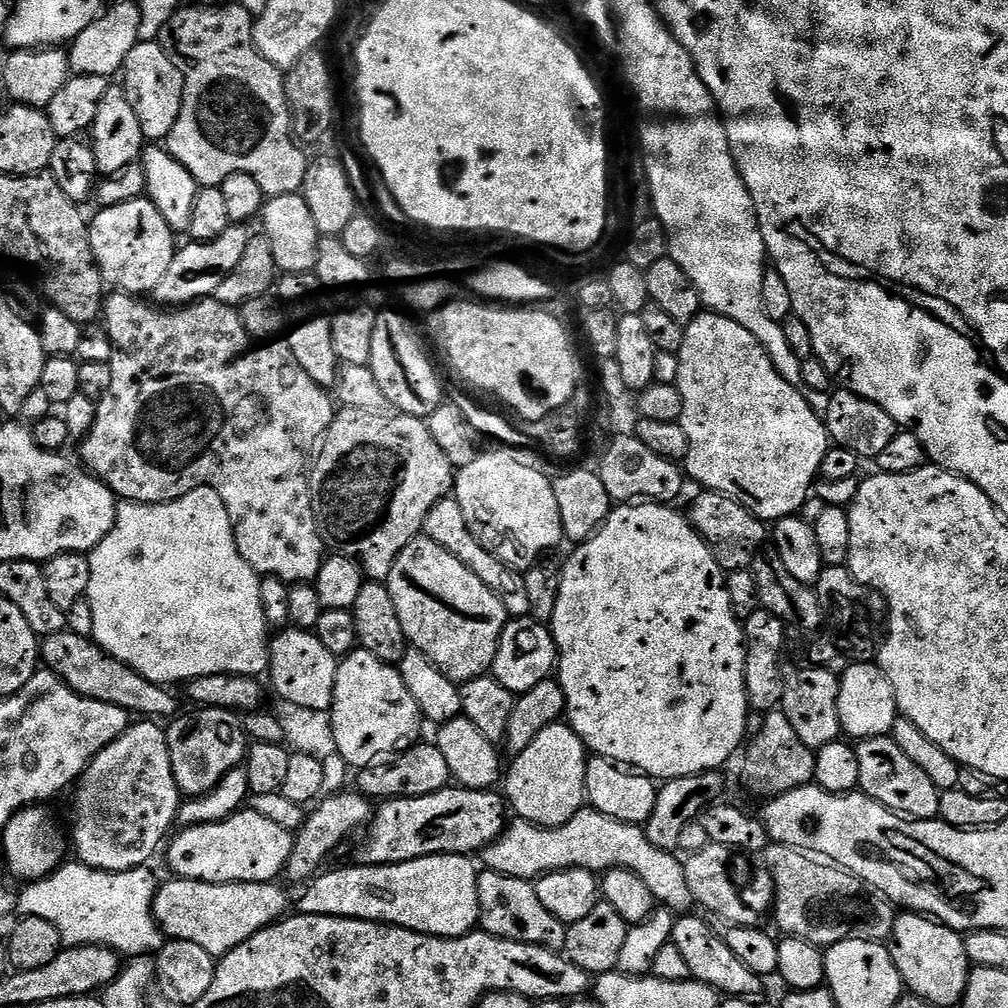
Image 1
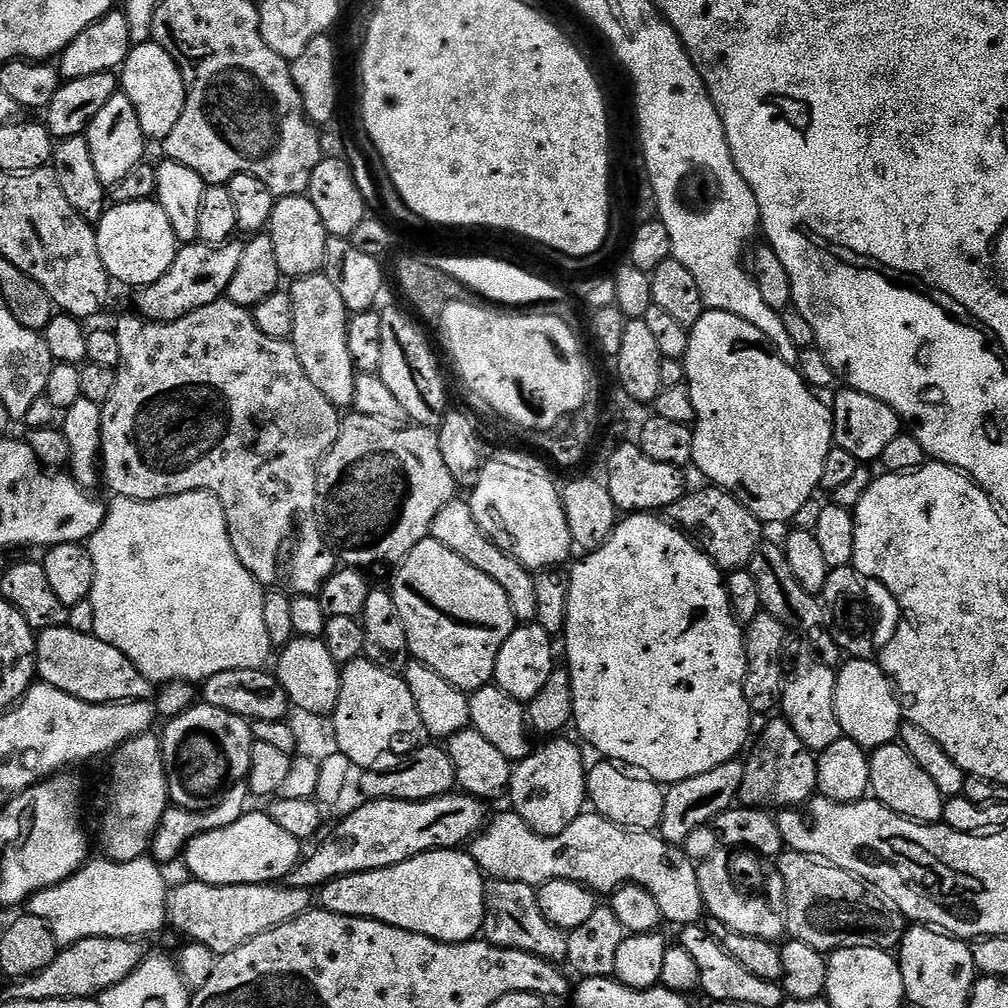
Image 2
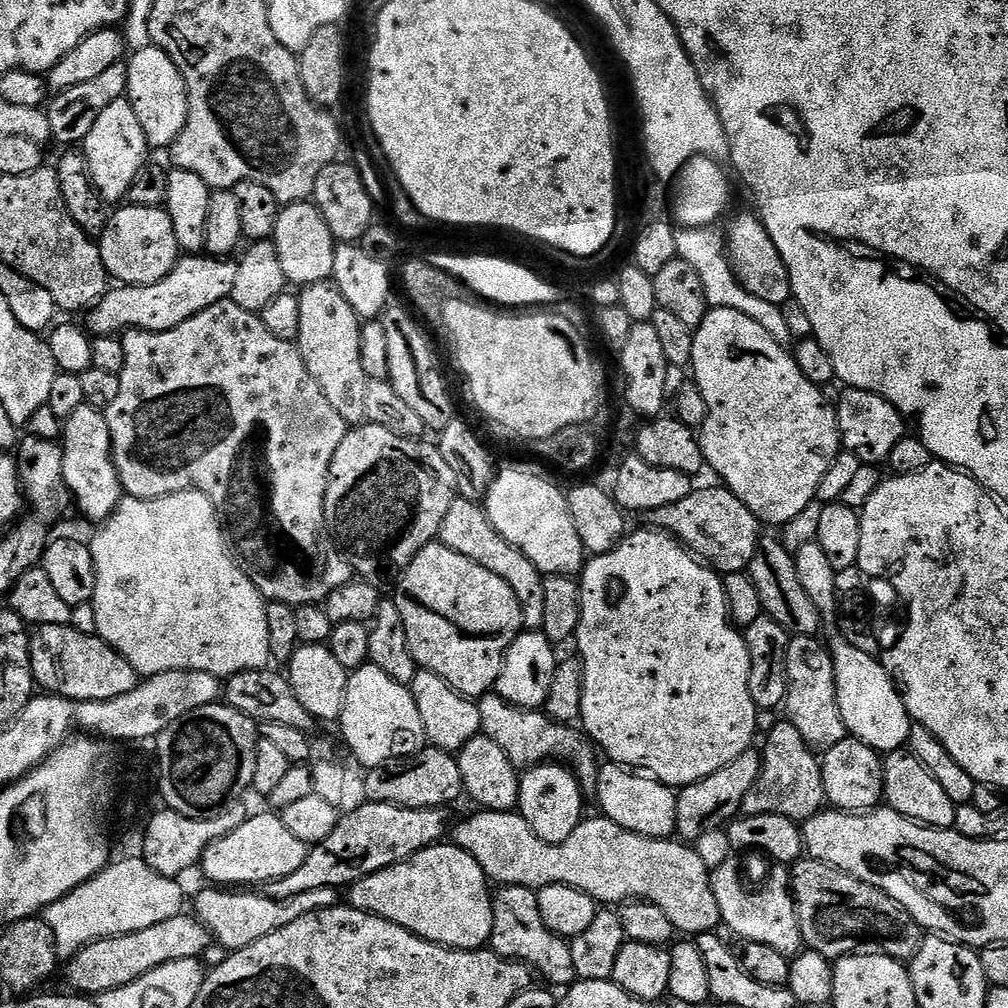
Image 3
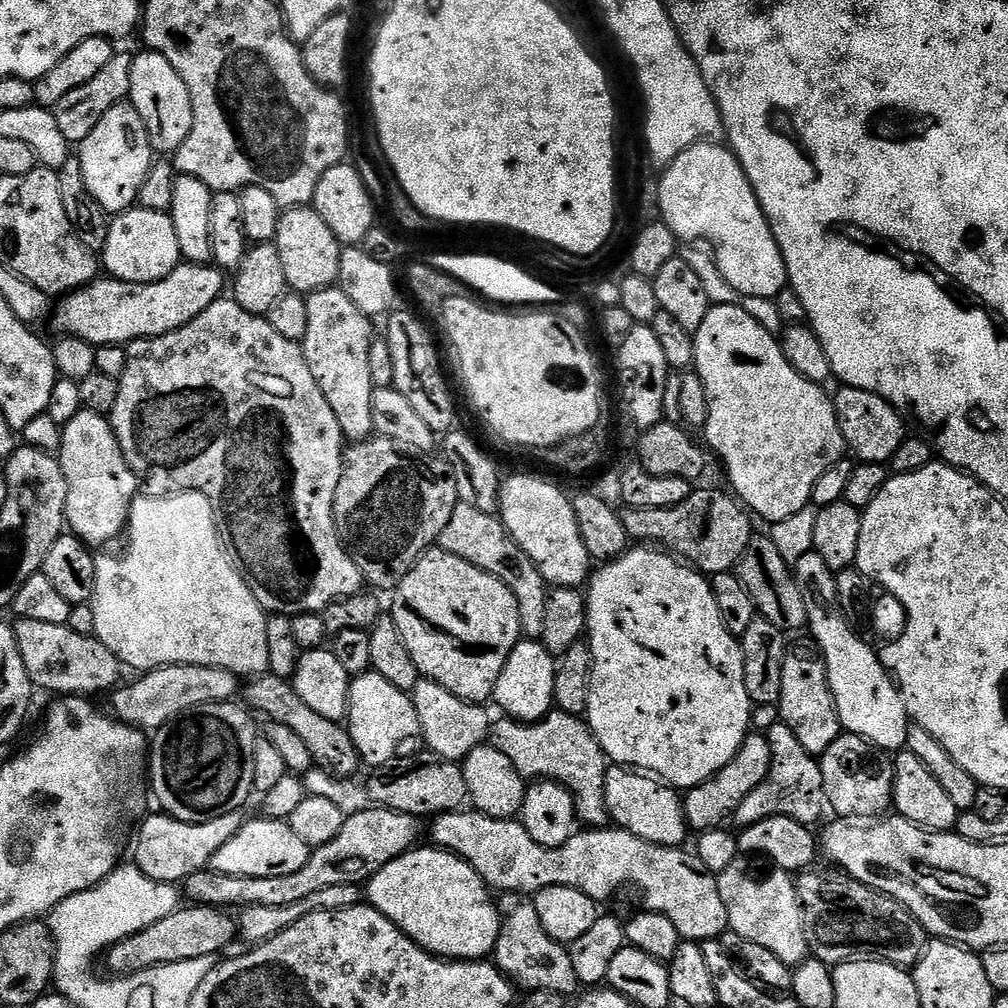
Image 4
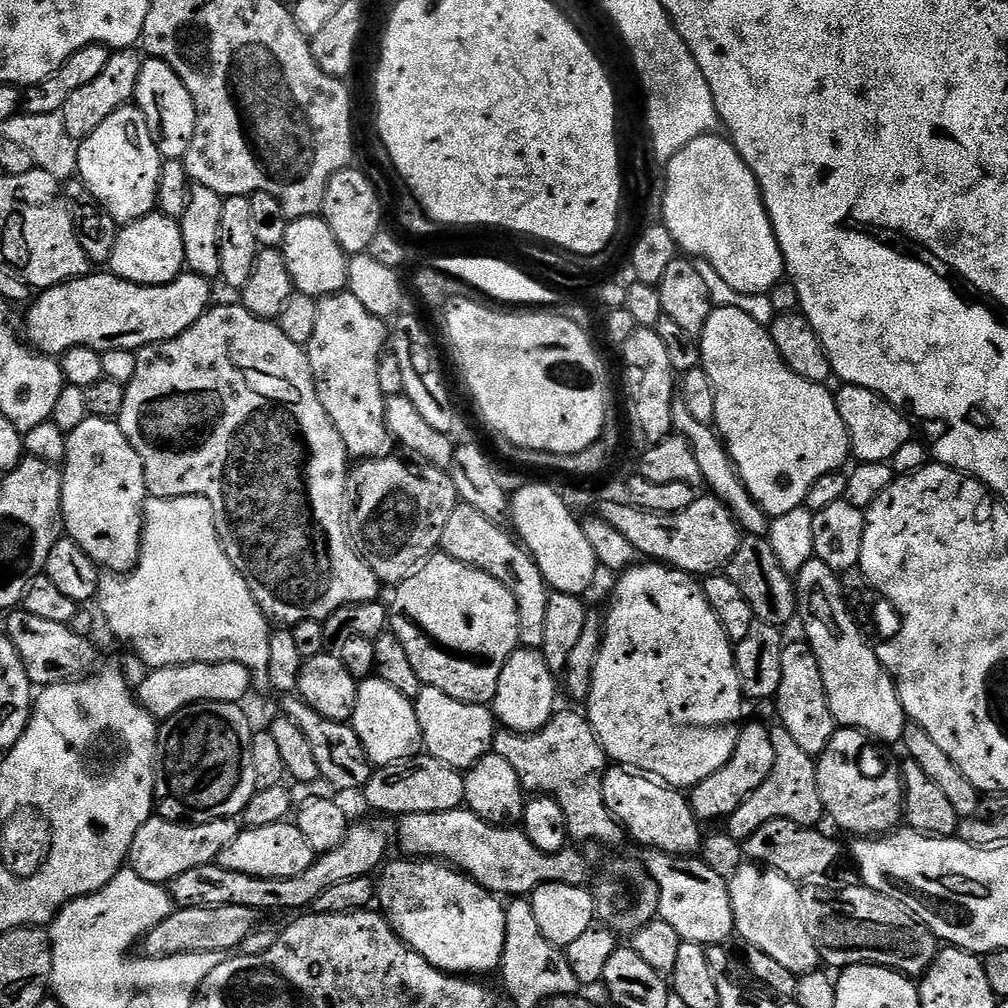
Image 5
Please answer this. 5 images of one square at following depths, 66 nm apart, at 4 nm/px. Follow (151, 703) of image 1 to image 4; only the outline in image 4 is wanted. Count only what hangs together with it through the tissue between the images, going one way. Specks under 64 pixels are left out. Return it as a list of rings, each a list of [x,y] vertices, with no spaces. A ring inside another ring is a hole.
[[[17,619],[14,624],[18,646],[26,662],[33,685],[44,692],[57,692],[57,697],[92,698],[99,692],[111,693],[121,683],[120,659],[95,635],[83,636],[66,624]]]

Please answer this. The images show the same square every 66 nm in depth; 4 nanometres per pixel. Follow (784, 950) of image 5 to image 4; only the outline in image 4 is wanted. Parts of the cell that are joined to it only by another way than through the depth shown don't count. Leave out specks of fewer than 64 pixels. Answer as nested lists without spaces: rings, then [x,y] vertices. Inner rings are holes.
[[[738,858],[726,866],[726,870],[717,875],[718,894],[722,894],[722,902],[726,902],[728,928],[742,938],[750,938],[750,942],[758,942],[758,946],[766,946],[782,958],[782,962],[793,966],[809,959],[804,915],[800,899],[796,893],[796,880],[789,873],[772,870],[765,880],[755,880],[748,873],[747,859]]]

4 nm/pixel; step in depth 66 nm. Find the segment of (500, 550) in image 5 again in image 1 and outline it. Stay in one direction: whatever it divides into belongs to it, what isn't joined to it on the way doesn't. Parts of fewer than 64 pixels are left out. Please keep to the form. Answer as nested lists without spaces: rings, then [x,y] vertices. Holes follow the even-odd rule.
[[[445,498],[433,508],[432,513],[428,515],[428,521],[424,523],[423,535],[450,554],[454,554],[458,562],[474,570],[474,574],[478,574],[478,578],[482,578],[482,582],[486,582],[486,586],[490,586],[490,590],[498,594],[498,598],[506,606],[509,617],[515,618],[531,613],[530,594],[526,592],[524,572],[503,564],[498,557],[490,554],[490,550],[486,550],[486,546],[482,546],[482,542],[478,542],[478,538],[466,522],[466,514],[462,514],[462,506],[454,498]]]

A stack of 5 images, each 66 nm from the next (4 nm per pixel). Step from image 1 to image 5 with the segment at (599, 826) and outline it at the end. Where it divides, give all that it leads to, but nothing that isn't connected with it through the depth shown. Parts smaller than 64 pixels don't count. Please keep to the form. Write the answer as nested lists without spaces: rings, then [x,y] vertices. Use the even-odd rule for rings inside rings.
[[[467,807],[442,810],[438,814],[410,814],[399,817],[398,848],[399,844],[405,857],[441,861],[463,872],[474,883],[481,884],[486,891],[500,898],[524,898],[543,884],[565,884],[582,888],[593,875],[591,862],[575,846],[564,848],[561,852],[543,852],[538,850],[538,846],[534,846],[534,842],[530,842],[528,835],[519,827],[491,824],[469,812]],[[670,852],[647,853],[646,867],[658,882],[660,895],[659,919],[670,922],[678,930],[681,941],[705,946],[724,946],[728,939],[733,939],[736,922],[728,881],[724,880],[703,859],[693,858],[688,854]]]

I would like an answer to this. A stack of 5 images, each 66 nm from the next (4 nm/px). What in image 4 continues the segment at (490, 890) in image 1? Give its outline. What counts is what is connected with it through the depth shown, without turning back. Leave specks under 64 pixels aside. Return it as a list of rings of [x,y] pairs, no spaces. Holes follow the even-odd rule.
[[[505,892],[499,897],[496,909],[500,915],[500,929],[494,963],[517,989],[524,992],[554,990],[565,994],[581,991],[582,985],[578,982],[578,974],[574,974],[567,947],[546,934],[531,895]]]

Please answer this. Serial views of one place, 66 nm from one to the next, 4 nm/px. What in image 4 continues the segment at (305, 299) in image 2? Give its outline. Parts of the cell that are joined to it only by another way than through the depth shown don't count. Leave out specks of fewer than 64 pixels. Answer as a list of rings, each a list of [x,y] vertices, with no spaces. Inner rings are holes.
[[[339,286],[313,292],[307,301],[310,323],[306,326],[306,338],[302,342],[306,366],[310,366],[310,374],[314,374],[326,402],[330,402],[330,410],[334,410],[334,418],[338,418],[338,426],[342,426],[345,441],[367,440],[375,429],[372,399],[377,390],[370,376],[373,321],[362,314],[354,302],[350,302]]]

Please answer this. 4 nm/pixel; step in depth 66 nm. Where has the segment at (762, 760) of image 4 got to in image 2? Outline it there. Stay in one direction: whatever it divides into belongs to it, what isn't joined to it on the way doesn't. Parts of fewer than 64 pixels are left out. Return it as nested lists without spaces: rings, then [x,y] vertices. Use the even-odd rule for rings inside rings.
[[[740,758],[728,760],[722,766],[714,766],[714,770],[706,770],[706,774],[671,785],[664,793],[664,817],[658,835],[668,844],[683,846],[694,830],[711,825],[726,810],[734,807],[740,799],[745,765]]]

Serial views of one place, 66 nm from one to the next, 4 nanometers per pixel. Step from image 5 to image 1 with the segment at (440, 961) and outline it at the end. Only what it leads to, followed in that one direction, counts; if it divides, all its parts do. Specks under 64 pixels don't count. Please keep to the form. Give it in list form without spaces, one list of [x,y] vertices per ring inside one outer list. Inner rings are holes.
[[[471,855],[423,856],[401,864],[357,863],[356,868],[329,867],[305,887],[309,888],[300,896],[298,912],[301,916],[341,916],[351,920],[374,920],[427,936],[465,936],[480,922],[478,868],[472,865],[472,860]]]

